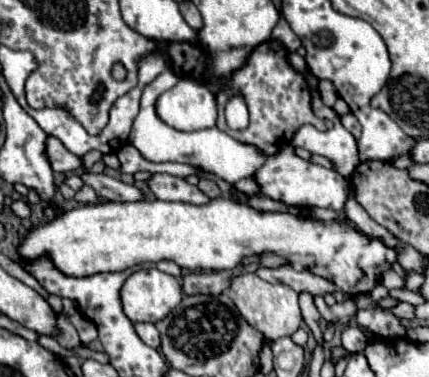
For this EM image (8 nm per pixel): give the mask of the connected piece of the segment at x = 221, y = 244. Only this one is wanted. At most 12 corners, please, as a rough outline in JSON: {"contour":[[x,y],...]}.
{"contour":[[225,198],[79,206],[33,226],[23,262],[65,276],[275,252],[347,296],[395,252],[341,222]]}

